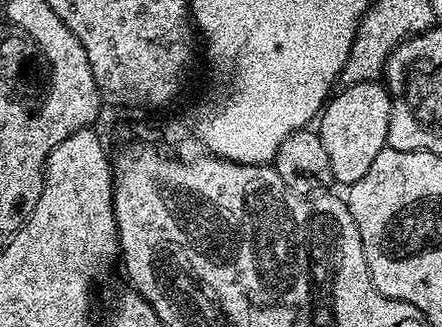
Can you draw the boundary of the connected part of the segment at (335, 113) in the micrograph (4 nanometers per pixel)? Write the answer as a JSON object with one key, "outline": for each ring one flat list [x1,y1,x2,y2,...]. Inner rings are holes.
{"outline":[[378,80,347,84,342,90,335,91,327,100,326,107,317,117,316,131,320,142,324,142,324,151,328,153,334,180,349,186,360,182,360,178,368,174,368,166,376,162,376,154,387,147,392,102,385,83]]}

